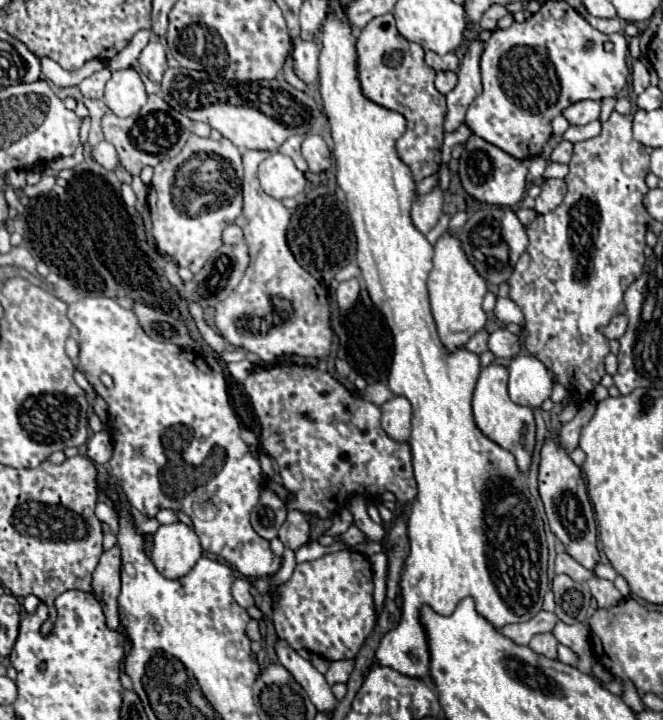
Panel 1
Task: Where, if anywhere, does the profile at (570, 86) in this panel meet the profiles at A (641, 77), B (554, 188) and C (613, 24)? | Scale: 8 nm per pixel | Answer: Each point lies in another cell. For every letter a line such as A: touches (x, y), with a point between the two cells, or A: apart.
A: touches (629, 72)
B: apart
C: touches (596, 28)

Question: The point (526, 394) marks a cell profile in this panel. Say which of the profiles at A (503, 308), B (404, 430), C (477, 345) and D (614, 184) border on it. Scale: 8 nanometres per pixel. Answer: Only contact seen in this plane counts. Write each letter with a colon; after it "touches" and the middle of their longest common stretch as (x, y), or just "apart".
A: apart
B: apart
C: apart
D: touches (541, 362)

